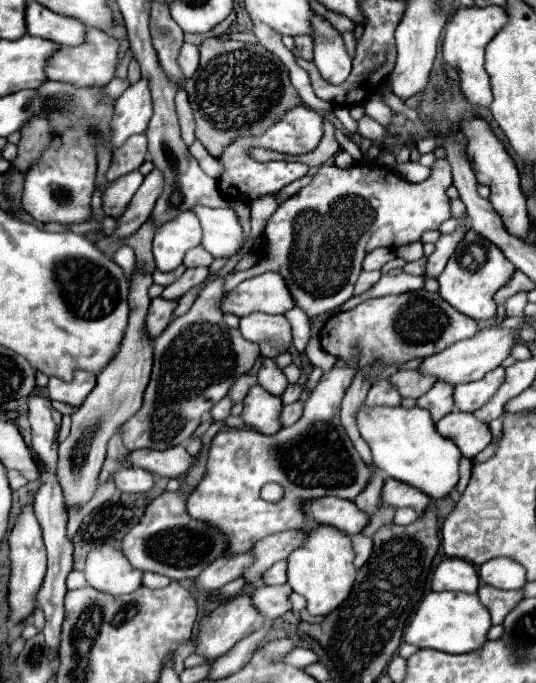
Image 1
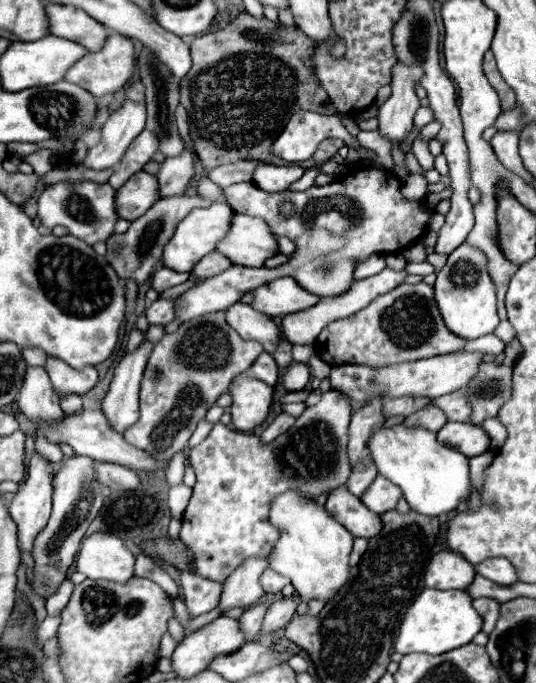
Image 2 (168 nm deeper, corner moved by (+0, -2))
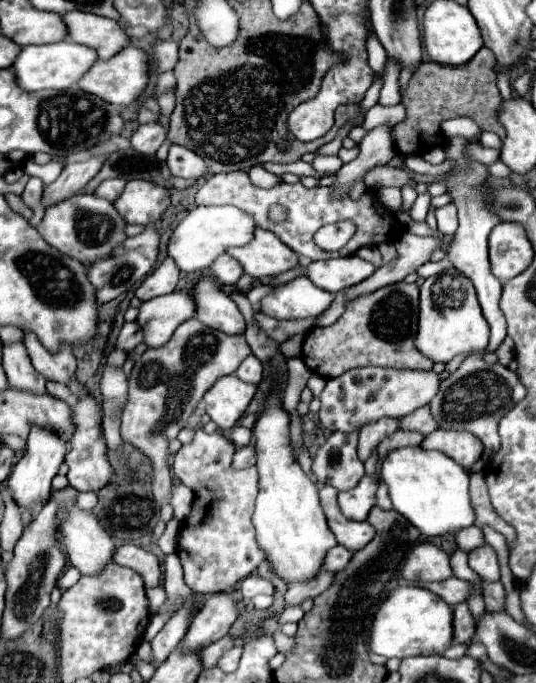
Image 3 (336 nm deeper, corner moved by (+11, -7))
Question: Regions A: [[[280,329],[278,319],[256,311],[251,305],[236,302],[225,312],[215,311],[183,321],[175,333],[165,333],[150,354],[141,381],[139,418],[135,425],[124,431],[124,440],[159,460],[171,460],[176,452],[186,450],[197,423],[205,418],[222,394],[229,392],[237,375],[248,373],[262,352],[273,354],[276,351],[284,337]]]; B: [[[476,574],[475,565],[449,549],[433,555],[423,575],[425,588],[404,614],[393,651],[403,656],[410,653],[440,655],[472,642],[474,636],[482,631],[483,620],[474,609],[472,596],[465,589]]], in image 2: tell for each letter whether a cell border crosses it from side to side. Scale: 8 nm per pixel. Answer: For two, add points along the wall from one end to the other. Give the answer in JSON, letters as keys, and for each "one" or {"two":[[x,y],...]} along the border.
{"A":{"two":[[225,311],[225,321],[235,332],[241,338],[256,340],[264,351]]},"B":{"two":[[425,588],[456,588],[464,590]]}}

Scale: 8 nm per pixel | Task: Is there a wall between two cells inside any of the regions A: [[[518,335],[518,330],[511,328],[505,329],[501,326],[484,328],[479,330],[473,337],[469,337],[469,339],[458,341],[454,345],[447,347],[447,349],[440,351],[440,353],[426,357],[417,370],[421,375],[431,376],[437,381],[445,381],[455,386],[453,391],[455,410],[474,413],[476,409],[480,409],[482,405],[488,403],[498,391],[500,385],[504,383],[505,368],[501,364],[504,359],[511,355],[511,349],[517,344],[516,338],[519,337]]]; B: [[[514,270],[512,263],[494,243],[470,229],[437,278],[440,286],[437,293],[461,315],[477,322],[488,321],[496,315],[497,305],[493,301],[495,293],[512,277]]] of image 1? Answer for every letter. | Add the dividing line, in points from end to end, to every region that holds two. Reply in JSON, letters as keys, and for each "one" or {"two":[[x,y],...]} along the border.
{"A":{"two":[[500,366],[495,366],[476,380],[461,382],[455,386]]},"B":"one"}

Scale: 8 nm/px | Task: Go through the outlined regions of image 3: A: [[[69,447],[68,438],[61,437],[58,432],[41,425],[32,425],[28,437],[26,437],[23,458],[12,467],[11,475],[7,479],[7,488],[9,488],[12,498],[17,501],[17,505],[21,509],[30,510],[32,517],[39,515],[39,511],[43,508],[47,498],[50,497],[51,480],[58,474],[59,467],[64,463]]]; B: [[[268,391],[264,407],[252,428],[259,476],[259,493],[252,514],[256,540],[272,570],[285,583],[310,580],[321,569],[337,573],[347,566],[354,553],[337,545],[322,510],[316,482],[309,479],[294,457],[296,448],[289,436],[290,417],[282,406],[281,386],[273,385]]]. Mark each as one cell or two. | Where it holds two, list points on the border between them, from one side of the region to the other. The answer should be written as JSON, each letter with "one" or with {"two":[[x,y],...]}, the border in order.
{"A":"one","B":{"two":[[338,545],[334,545],[326,552],[320,565],[321,568]]}}

